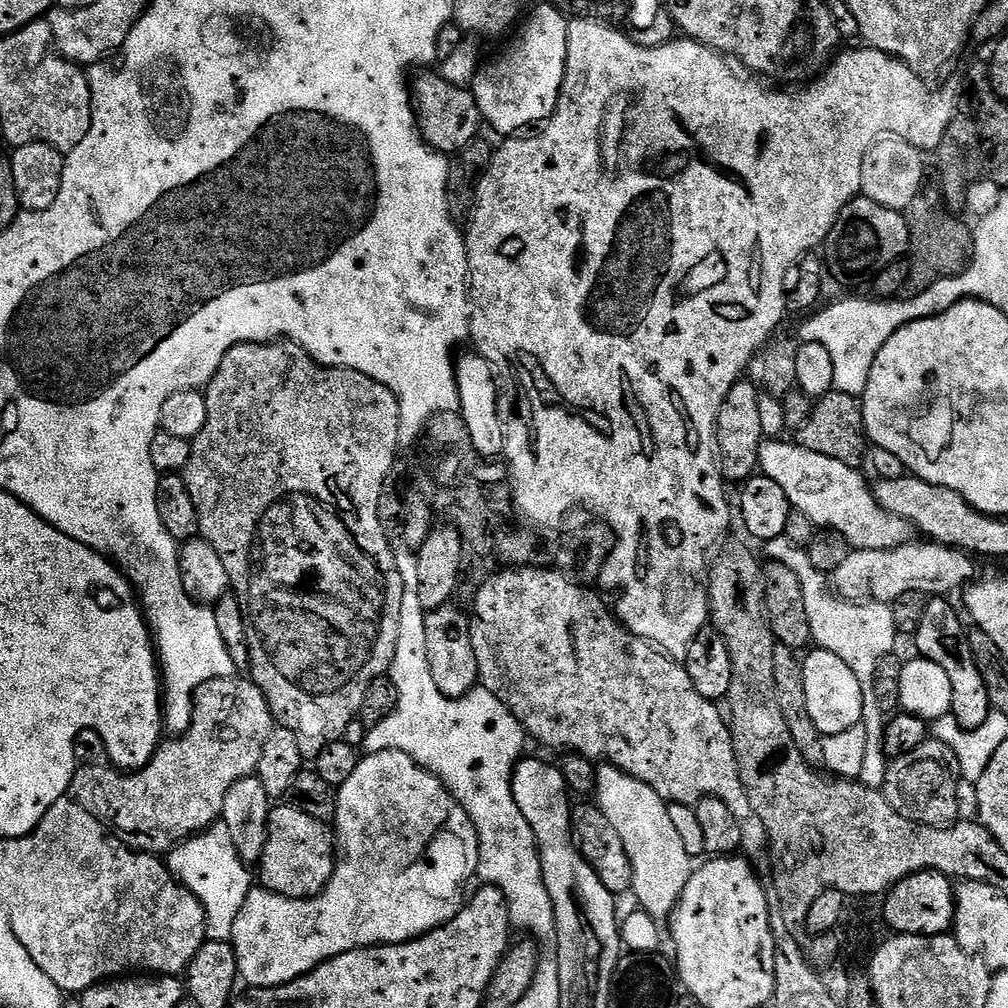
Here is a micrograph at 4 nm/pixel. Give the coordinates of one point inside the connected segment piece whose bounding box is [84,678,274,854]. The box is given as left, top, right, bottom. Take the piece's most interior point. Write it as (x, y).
(180, 793)

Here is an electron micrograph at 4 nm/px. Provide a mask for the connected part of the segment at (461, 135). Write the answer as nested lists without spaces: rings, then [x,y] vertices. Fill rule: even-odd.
[[[435,71],[411,81],[412,111],[416,114],[416,126],[435,152],[455,154],[481,135],[481,114],[478,102],[467,87],[446,82]]]

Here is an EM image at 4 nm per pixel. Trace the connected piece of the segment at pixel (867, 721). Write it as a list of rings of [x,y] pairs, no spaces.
[[[785,535],[767,541],[763,548],[769,561],[786,566],[798,578],[802,586],[802,598],[806,602],[806,618],[810,618],[815,647],[824,648],[830,654],[838,654],[838,658],[846,662],[850,670],[854,670],[854,678],[858,678],[862,686],[862,727],[866,730],[866,754],[862,757],[862,774],[858,780],[868,788],[883,789],[890,758],[884,753],[886,716],[880,713],[880,696],[876,693],[876,671],[880,668],[880,659],[895,646],[896,640],[898,641],[892,609],[887,604],[843,600],[841,596],[837,596],[829,577],[814,570],[807,551],[793,544]]]

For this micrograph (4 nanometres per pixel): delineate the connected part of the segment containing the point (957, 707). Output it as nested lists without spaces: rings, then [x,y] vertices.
[[[944,598],[929,599],[926,606],[926,614],[922,614],[922,622],[918,626],[914,643],[923,659],[934,662],[946,670],[950,678],[950,690],[952,691],[951,716],[958,718],[958,722],[964,728],[977,728],[986,722],[986,718],[992,712],[992,703],[986,694],[986,682],[982,682],[982,674],[976,665],[974,654],[968,645],[968,632],[960,621],[960,616],[948,605]]]

